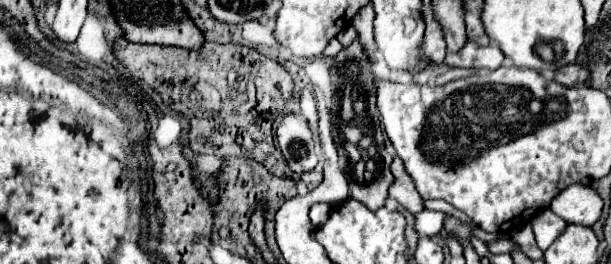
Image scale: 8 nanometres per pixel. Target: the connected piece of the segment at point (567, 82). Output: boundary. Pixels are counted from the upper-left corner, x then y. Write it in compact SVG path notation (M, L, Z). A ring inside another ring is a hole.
M568 64L556 72L556 82L564 86L576 86L576 84L588 84L590 82L590 70L582 68L578 64Z

